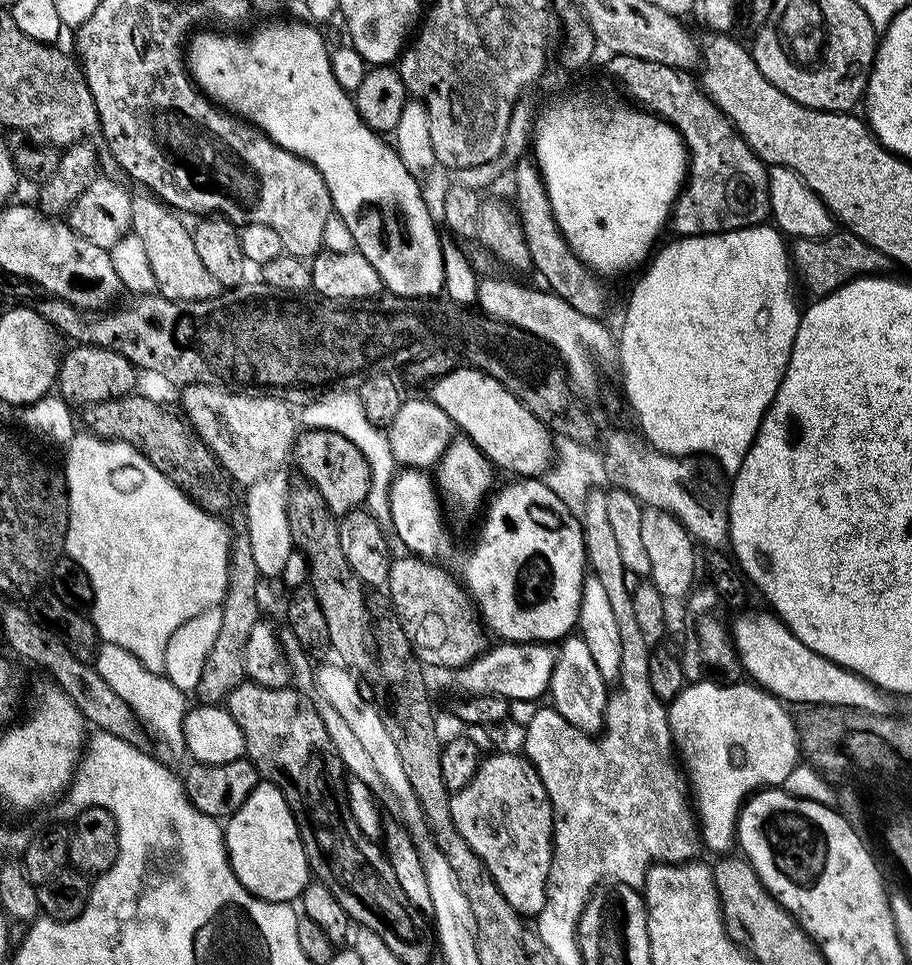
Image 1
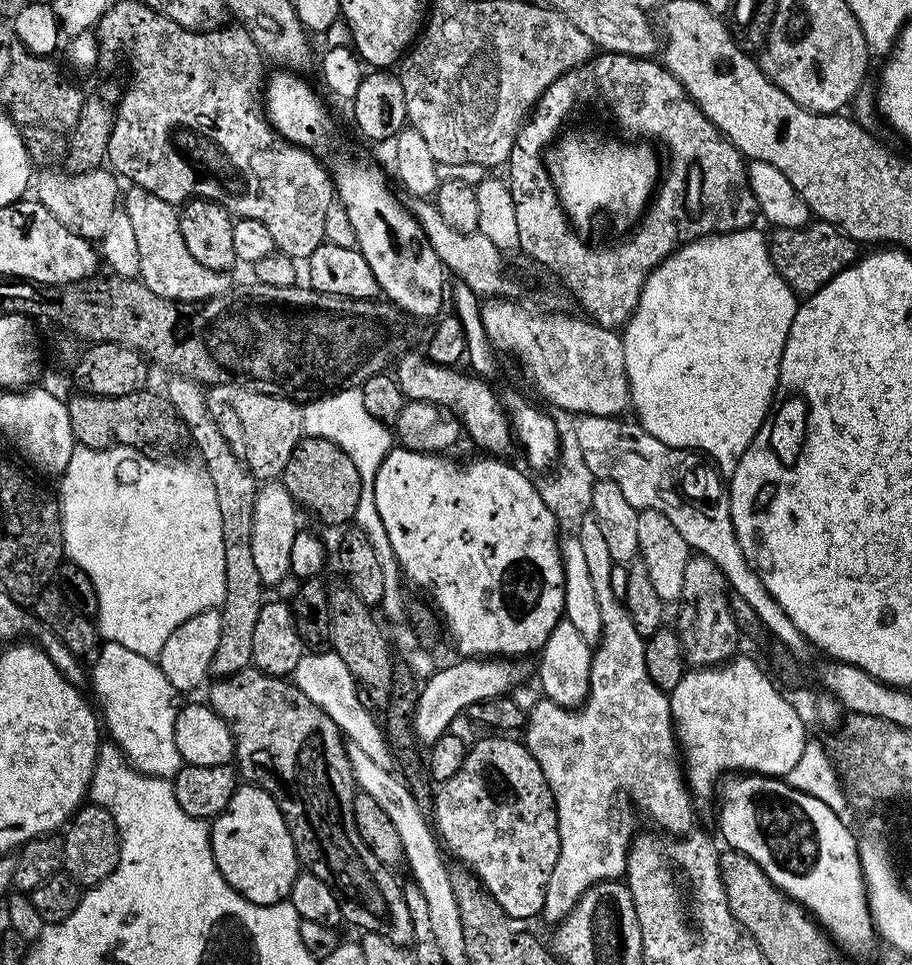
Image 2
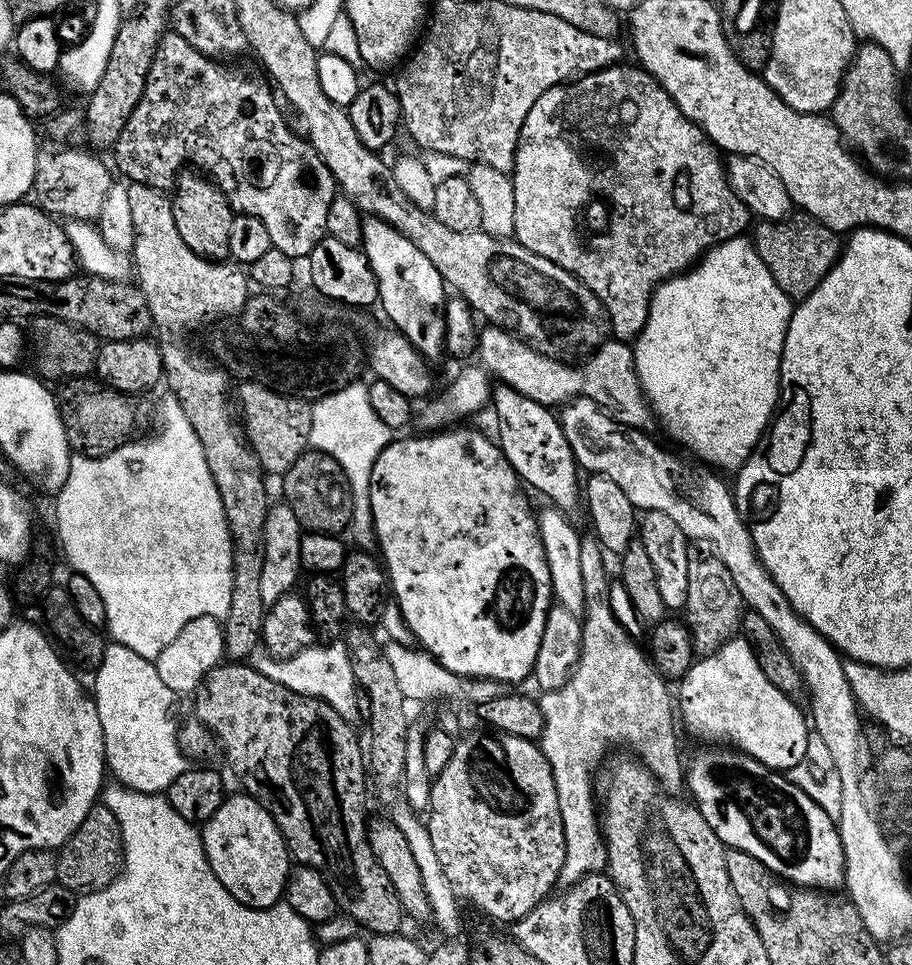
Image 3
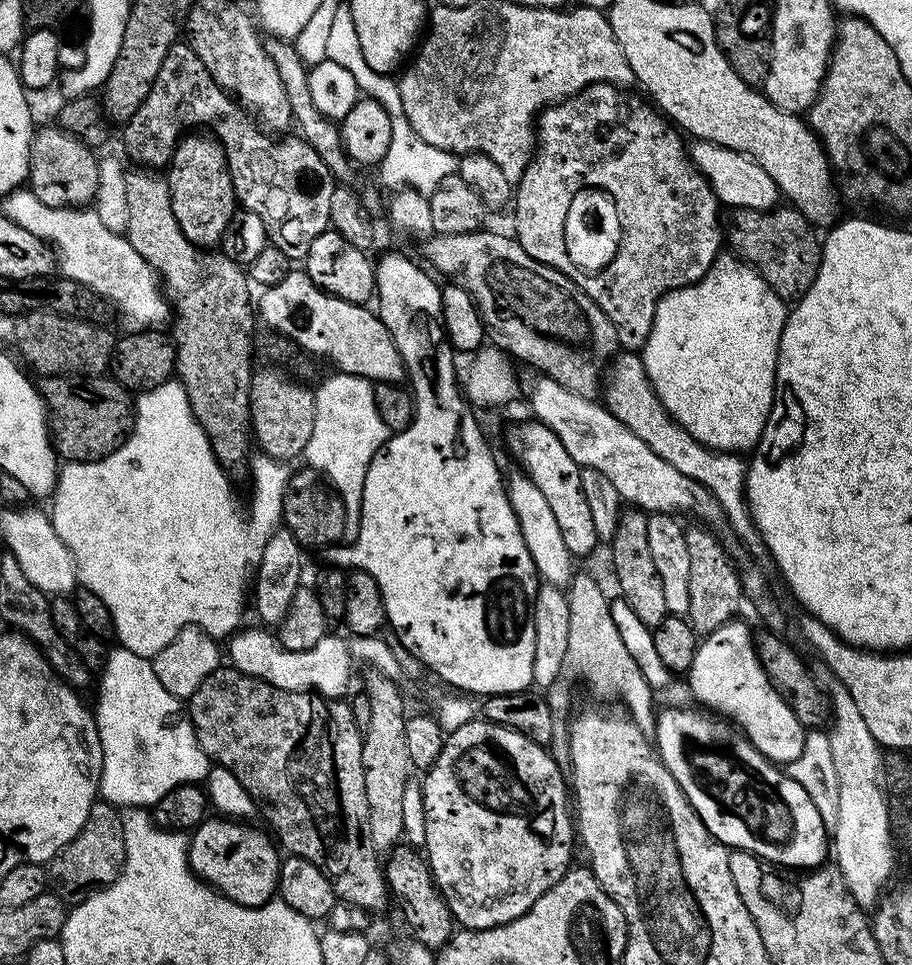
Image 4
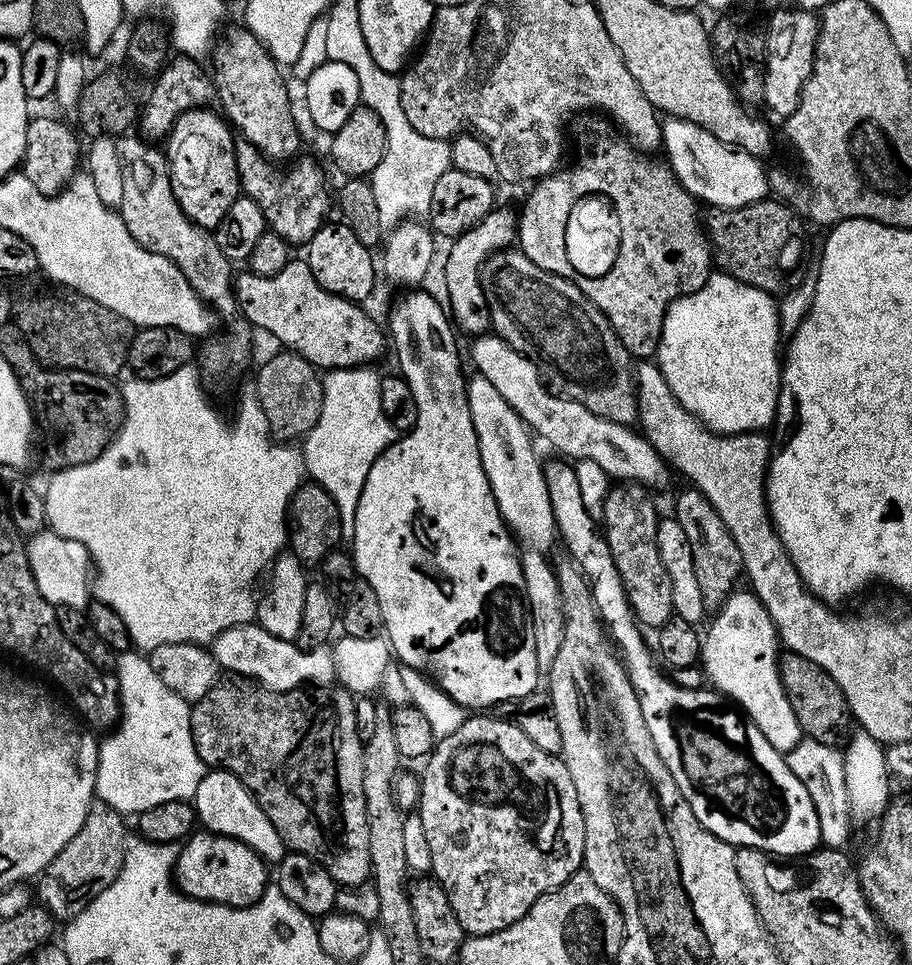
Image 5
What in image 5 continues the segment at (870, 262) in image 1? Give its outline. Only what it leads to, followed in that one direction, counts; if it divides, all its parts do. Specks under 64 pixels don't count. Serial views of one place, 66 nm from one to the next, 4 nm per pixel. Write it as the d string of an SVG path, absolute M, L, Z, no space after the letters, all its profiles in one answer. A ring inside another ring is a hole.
M765 198L741 208L712 208L709 213L706 235L719 271L764 292L775 293L779 280L788 280L799 270L804 260L805 221L787 203Z

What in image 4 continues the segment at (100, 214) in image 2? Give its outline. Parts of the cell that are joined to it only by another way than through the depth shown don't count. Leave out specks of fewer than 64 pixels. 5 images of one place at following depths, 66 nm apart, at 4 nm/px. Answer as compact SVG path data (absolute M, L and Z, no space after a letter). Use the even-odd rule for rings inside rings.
M59 126L53 128L37 127L32 133L30 142L30 162L28 163L27 183L30 185L30 191L46 206L55 208L74 208L87 205L96 199L96 187L98 186L98 166L100 161L97 153L92 153L93 149L85 144L76 136L71 136Z

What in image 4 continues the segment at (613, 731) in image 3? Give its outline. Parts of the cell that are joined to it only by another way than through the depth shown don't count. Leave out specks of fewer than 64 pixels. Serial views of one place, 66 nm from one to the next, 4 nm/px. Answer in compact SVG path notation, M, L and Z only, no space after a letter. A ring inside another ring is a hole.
M577 571L572 577L572 583L566 589L568 605L570 606L570 646L568 647L568 659L571 667L576 667L576 672L592 688L601 688L604 692L609 692L612 696L621 696L624 699L627 715L631 716L632 721L642 729L645 734L651 733L656 727L658 708L652 705L654 693L647 684L646 678L642 676L642 671L634 662L626 650L622 637L618 634L618 629L611 618L609 608L609 597L604 597L604 592L600 589L600 584L588 572Z

